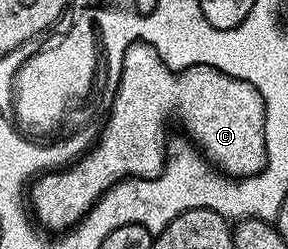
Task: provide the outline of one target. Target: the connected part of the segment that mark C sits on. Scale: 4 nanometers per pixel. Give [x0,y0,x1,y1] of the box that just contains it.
[29,44,267,233]

